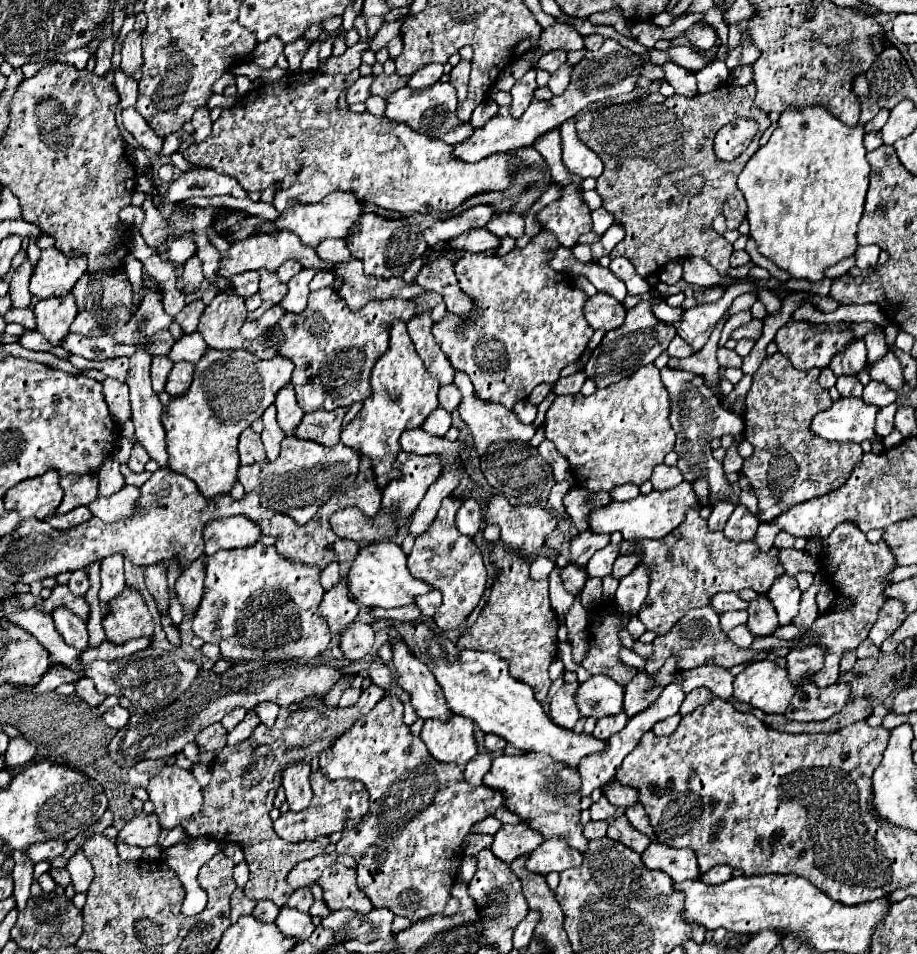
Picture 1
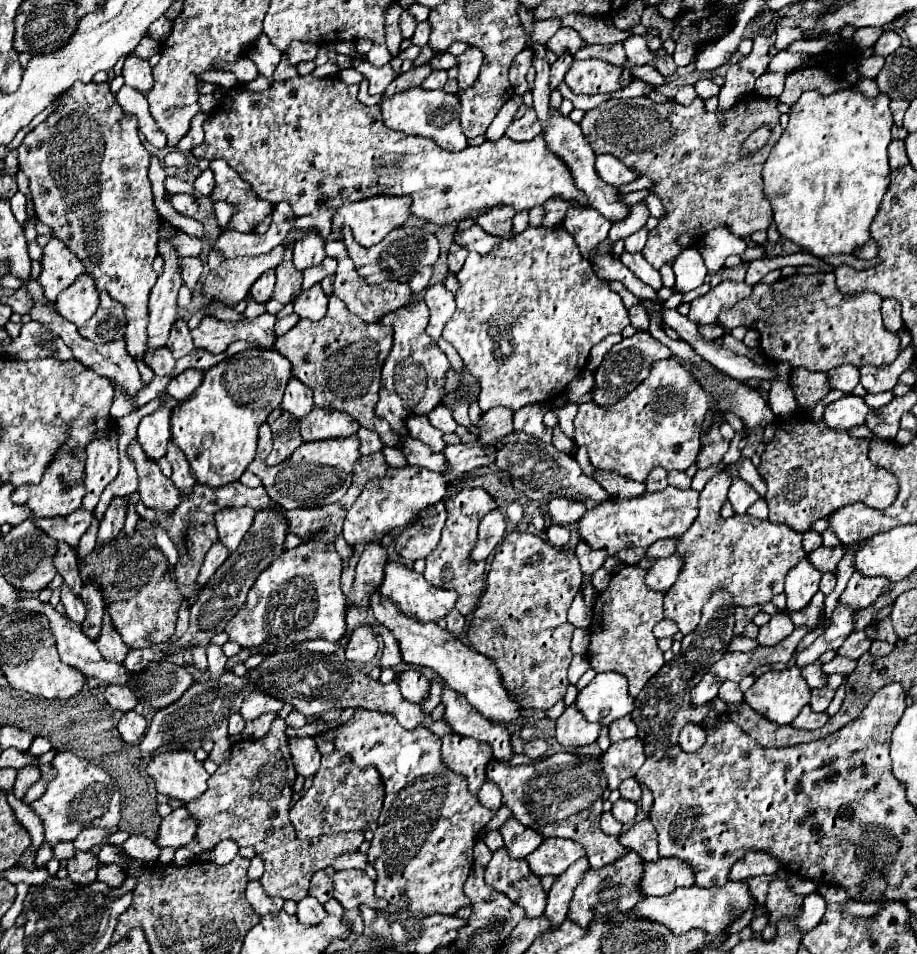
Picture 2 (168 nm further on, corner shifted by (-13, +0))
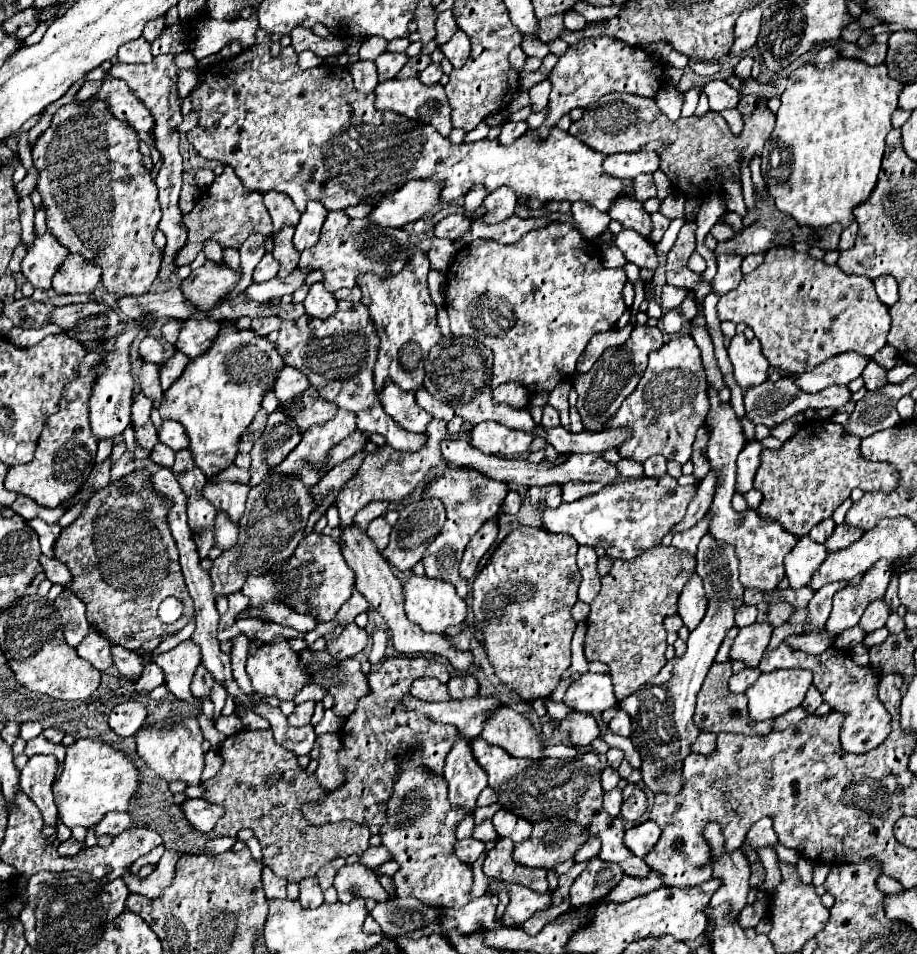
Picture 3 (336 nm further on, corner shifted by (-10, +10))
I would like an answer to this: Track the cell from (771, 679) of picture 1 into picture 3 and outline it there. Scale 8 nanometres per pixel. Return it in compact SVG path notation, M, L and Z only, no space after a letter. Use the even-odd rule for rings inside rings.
M775 670L761 674L745 692L749 698L749 716L753 720L769 720L801 706L811 688L811 680L809 670Z

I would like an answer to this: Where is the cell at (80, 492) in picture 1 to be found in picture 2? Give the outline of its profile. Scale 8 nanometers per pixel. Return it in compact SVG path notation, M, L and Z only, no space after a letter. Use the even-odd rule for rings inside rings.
M108 430L108 436L98 436L88 444L86 450L86 470L84 486L86 494L82 498L82 508L94 510L104 488L118 476L118 434Z

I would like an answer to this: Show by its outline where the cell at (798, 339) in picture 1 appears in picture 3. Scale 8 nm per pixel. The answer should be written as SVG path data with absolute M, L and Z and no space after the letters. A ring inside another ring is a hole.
M777 246L767 250L761 266L757 266L757 270L751 274L745 274L735 290L721 296L717 312L721 322L745 322L759 338L769 364L781 368L787 374L811 372L825 360L849 350L873 358L885 346L887 332L891 328L889 308L877 298L869 278L849 276L837 266L829 266L823 260L811 258L809 254L795 252L791 246Z

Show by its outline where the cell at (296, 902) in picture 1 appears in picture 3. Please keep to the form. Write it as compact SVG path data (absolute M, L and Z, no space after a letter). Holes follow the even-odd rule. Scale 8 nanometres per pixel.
M337 858L337 860L333 860L333 862L327 862L327 864L317 872L317 878L319 878L319 884L321 884L323 890L327 890L327 888L333 884L333 878L335 878L335 874L337 874L337 870L339 870L341 866L345 866L345 860L343 860L343 858Z

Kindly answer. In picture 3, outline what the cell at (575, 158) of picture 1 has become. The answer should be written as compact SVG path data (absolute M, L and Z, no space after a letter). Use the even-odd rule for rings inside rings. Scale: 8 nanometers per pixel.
M627 152L605 158L605 172L615 178L635 178L639 174L653 174L659 168L655 152Z

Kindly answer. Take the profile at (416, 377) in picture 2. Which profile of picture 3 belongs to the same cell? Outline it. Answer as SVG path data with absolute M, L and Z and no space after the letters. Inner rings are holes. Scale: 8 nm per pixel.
M415 250L405 268L399 274L381 278L377 274L359 274L357 286L363 292L361 302L369 308L377 336L379 336L379 356L375 362L375 388L381 390L385 380L393 378L403 390L419 390L425 370L423 364L433 344L443 336L437 326L437 308L429 296L427 274L429 258L425 250Z

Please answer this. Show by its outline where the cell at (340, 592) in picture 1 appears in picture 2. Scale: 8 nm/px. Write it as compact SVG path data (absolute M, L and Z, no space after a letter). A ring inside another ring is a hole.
M366 544L364 552L356 564L356 576L352 582L352 590L346 594L346 604L354 608L368 608L370 594L380 586L384 578L384 560L386 550L376 544Z

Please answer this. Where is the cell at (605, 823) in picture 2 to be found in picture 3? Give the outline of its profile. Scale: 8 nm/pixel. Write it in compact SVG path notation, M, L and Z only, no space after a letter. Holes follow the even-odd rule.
M613 788L611 792L605 792L605 798L603 798L603 806L609 814L613 816L619 816L619 810L621 810L621 804L623 804L623 794L619 788Z

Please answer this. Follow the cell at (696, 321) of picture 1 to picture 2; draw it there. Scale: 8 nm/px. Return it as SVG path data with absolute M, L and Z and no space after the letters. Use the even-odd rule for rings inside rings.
M720 282L708 294L690 302L688 320L692 320L698 326L706 326L706 324L720 326L720 322L718 322L720 312L724 308L736 306L740 300L746 300L748 294L752 294L752 286L748 286L746 282L742 282L742 284Z

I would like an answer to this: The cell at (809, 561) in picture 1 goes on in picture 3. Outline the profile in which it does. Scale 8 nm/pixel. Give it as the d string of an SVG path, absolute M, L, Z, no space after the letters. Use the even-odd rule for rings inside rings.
M841 524L841 526L835 528L833 536L829 536L829 540L825 542L827 552L837 552L837 550L841 550L841 548L847 548L847 546L851 546L855 540L859 540L863 534L865 534L865 530L859 530L859 528L851 526L851 524Z

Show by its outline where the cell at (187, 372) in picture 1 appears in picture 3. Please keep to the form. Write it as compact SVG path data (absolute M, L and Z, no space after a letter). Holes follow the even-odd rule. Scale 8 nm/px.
M175 352L175 354L171 354L167 360L165 360L165 364L161 366L161 388L163 390L167 390L181 374L183 374L183 370L185 370L185 366L187 366L187 358L185 358L185 354L181 354L181 352Z

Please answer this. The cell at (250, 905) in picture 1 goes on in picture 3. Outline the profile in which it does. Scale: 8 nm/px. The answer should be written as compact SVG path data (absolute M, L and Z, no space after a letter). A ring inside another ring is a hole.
M271 868L263 870L263 890L267 898L285 898L287 896L287 878L275 876Z

